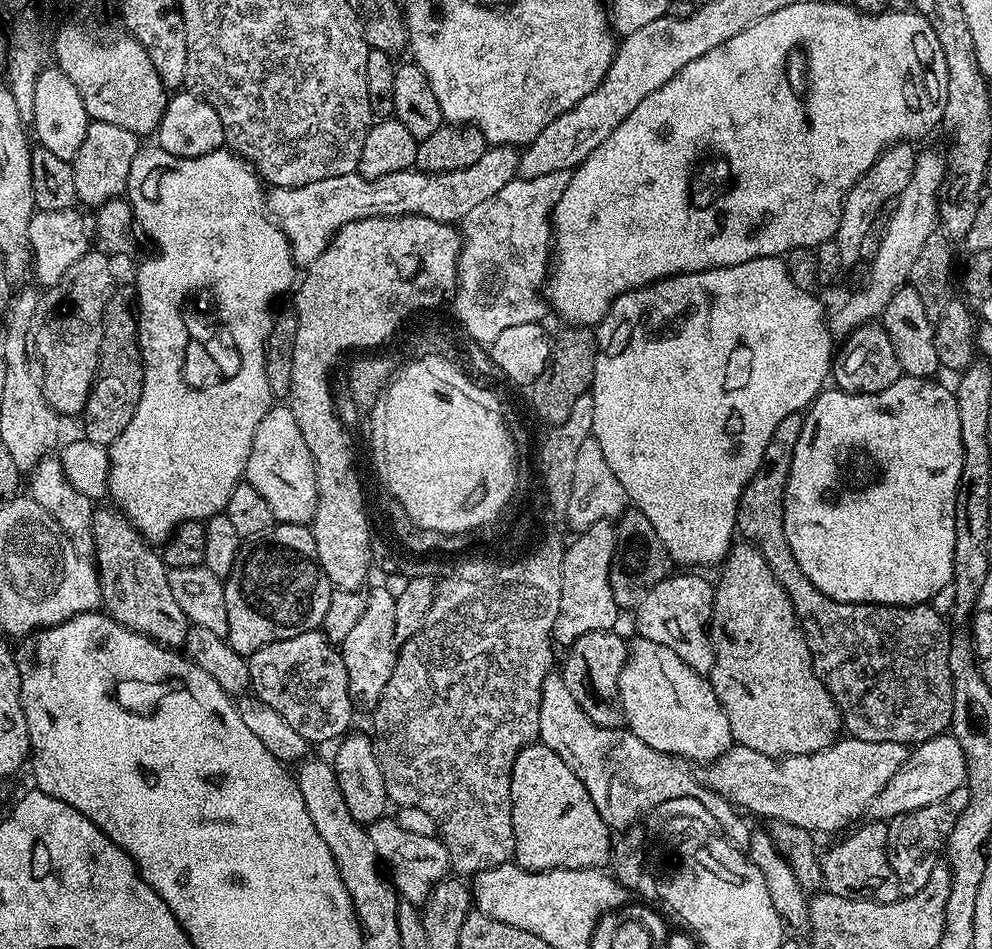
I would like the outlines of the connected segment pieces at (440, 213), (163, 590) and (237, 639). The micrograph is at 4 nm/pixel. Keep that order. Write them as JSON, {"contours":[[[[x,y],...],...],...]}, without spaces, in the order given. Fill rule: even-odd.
{"contours":[[[[492,146],[474,162],[474,166],[466,166],[466,170],[450,170],[449,172],[421,172],[409,170],[398,174],[386,174],[382,178],[367,180],[365,176],[353,174],[338,178],[322,178],[322,182],[310,182],[297,188],[272,188],[266,196],[266,207],[292,250],[292,260],[298,266],[312,264],[335,236],[340,228],[355,220],[366,220],[375,216],[425,216],[434,218],[434,222],[446,222],[455,225],[464,220],[470,210],[474,210],[486,198],[498,194],[502,186],[517,179],[520,166],[520,152],[512,146]]],[[[102,507],[96,508],[92,537],[103,611],[131,632],[149,636],[155,644],[173,650],[183,649],[190,625],[186,614],[182,614],[182,606],[174,602],[169,567],[163,555],[115,507]]],[[[277,523],[266,535],[241,547],[234,570],[224,580],[227,642],[239,656],[247,658],[270,642],[317,631],[324,623],[333,591],[318,562],[311,527]]]]}

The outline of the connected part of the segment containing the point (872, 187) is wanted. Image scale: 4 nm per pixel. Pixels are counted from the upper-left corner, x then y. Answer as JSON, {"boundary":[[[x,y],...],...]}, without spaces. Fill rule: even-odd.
{"boundary":[[[908,142],[893,144],[891,148],[881,154],[870,166],[870,170],[848,191],[842,206],[842,218],[838,222],[838,230],[834,237],[838,246],[838,254],[842,254],[842,262],[845,266],[852,266],[859,261],[859,251],[862,240],[866,238],[868,232],[873,231],[876,215],[887,209],[895,201],[897,196],[906,190],[906,185],[914,175],[914,162],[916,161],[917,149],[912,149],[913,145]]]}

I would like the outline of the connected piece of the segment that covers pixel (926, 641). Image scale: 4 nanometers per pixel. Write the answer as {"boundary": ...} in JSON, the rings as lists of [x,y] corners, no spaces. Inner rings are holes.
{"boundary":[[[799,412],[786,414],[782,422],[778,422],[778,427],[774,429],[774,434],[770,434],[770,443],[766,445],[766,454],[750,482],[742,490],[742,498],[738,502],[736,511],[736,531],[747,543],[754,545],[766,558],[766,566],[770,566],[770,571],[774,578],[778,578],[778,586],[786,590],[786,598],[790,598],[790,606],[794,606],[796,620],[800,624],[801,630],[808,643],[808,649],[812,655],[812,665],[816,671],[816,676],[826,686],[828,693],[834,698],[834,702],[840,707],[840,718],[842,728],[853,740],[862,742],[894,742],[905,746],[915,746],[934,739],[935,736],[945,735],[951,729],[952,715],[954,714],[954,686],[952,685],[952,675],[950,674],[950,642],[952,641],[953,629],[948,628],[948,624],[935,612],[931,603],[922,604],[841,604],[840,601],[822,594],[806,574],[802,574],[802,566],[798,566],[798,558],[794,558],[794,550],[790,550],[790,542],[786,542],[786,526],[784,525],[784,495],[786,494],[786,482],[790,478],[790,462],[794,462],[794,446],[798,446],[798,438],[802,434],[804,416]]]}

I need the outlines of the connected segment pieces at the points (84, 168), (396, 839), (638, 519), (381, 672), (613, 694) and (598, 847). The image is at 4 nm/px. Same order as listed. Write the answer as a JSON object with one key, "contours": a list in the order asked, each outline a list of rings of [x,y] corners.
{"contours":[[[[91,121],[86,132],[86,142],[82,142],[82,150],[70,162],[74,170],[77,201],[81,205],[99,206],[107,200],[123,197],[128,191],[130,165],[141,147],[141,141],[130,134],[130,130],[122,130],[122,126],[114,126],[110,122]]],[[[392,818],[375,820],[367,825],[367,829],[370,842],[374,842],[374,850],[378,850],[383,867],[401,901],[405,904],[423,905],[424,900],[432,893],[432,887],[450,872],[444,841],[436,836],[410,834],[410,830],[402,830],[402,826]]],[[[636,507],[624,511],[615,525],[616,549],[610,562],[610,590],[614,590],[614,602],[621,610],[635,610],[642,598],[646,598],[646,594],[650,594],[650,590],[673,571],[674,561],[662,538],[658,538],[658,530],[650,526],[650,518]]],[[[383,586],[367,589],[366,610],[362,610],[362,618],[346,634],[344,643],[339,645],[340,657],[346,666],[346,682],[350,686],[350,702],[353,709],[360,708],[365,714],[371,713],[382,698],[382,690],[386,690],[386,682],[390,682],[392,671],[396,665],[398,641],[394,634],[394,602],[396,596],[390,594]]],[[[619,631],[582,634],[574,643],[567,645],[568,657],[564,660],[562,675],[566,690],[574,694],[574,702],[586,710],[590,722],[607,728],[623,728],[624,712],[620,709],[618,678],[628,661],[628,644],[619,636]]],[[[533,742],[520,751],[518,758],[514,758],[510,774],[510,798],[516,843],[514,860],[521,868],[529,868],[531,872],[544,872],[547,868],[603,869],[609,863],[614,851],[613,833],[602,814],[598,814],[594,802],[590,802],[590,794],[586,794],[586,786],[582,786],[578,774],[574,774],[574,770],[570,770],[554,750]]]]}

